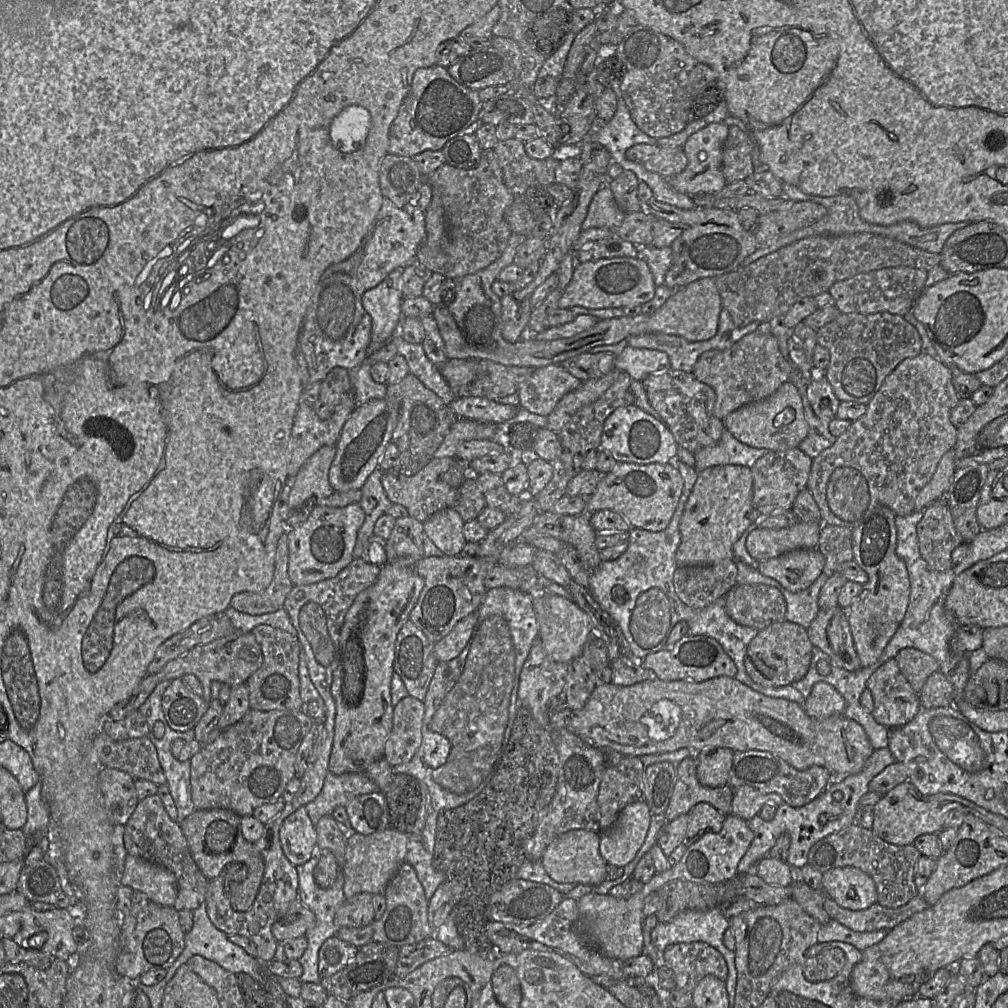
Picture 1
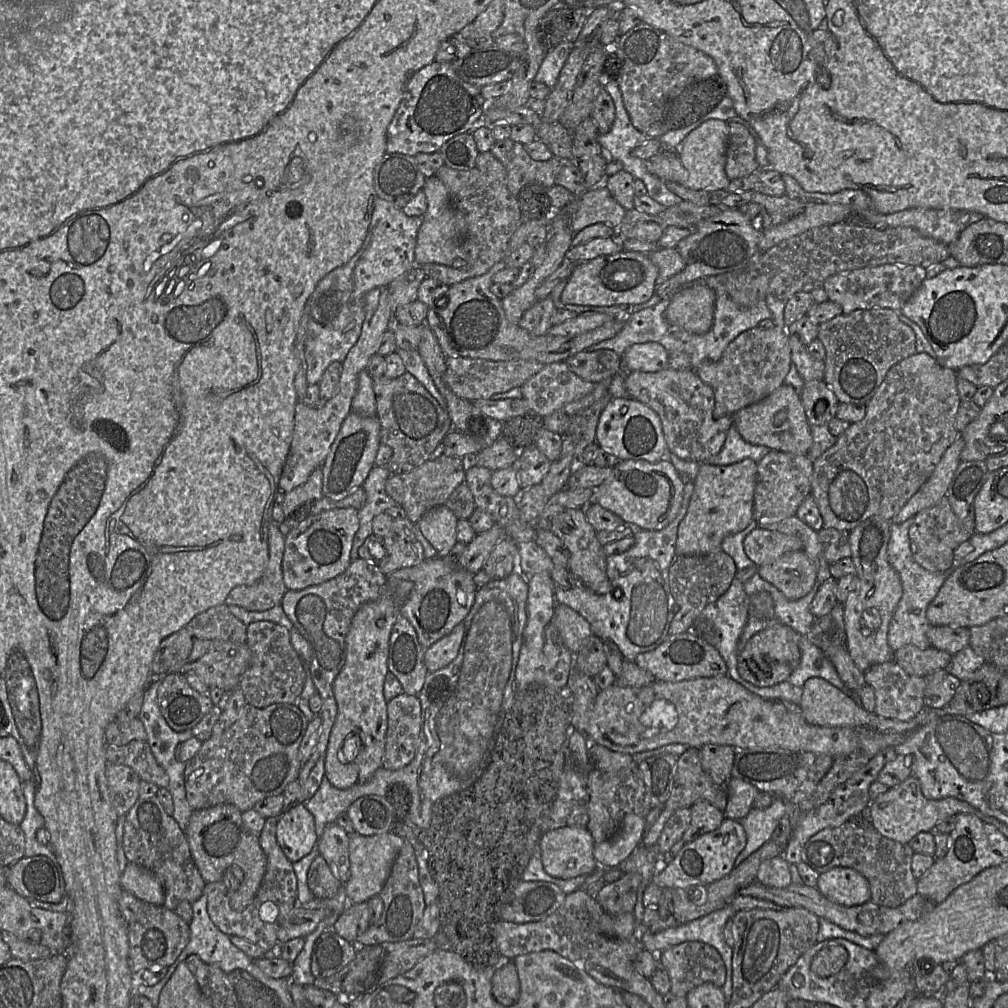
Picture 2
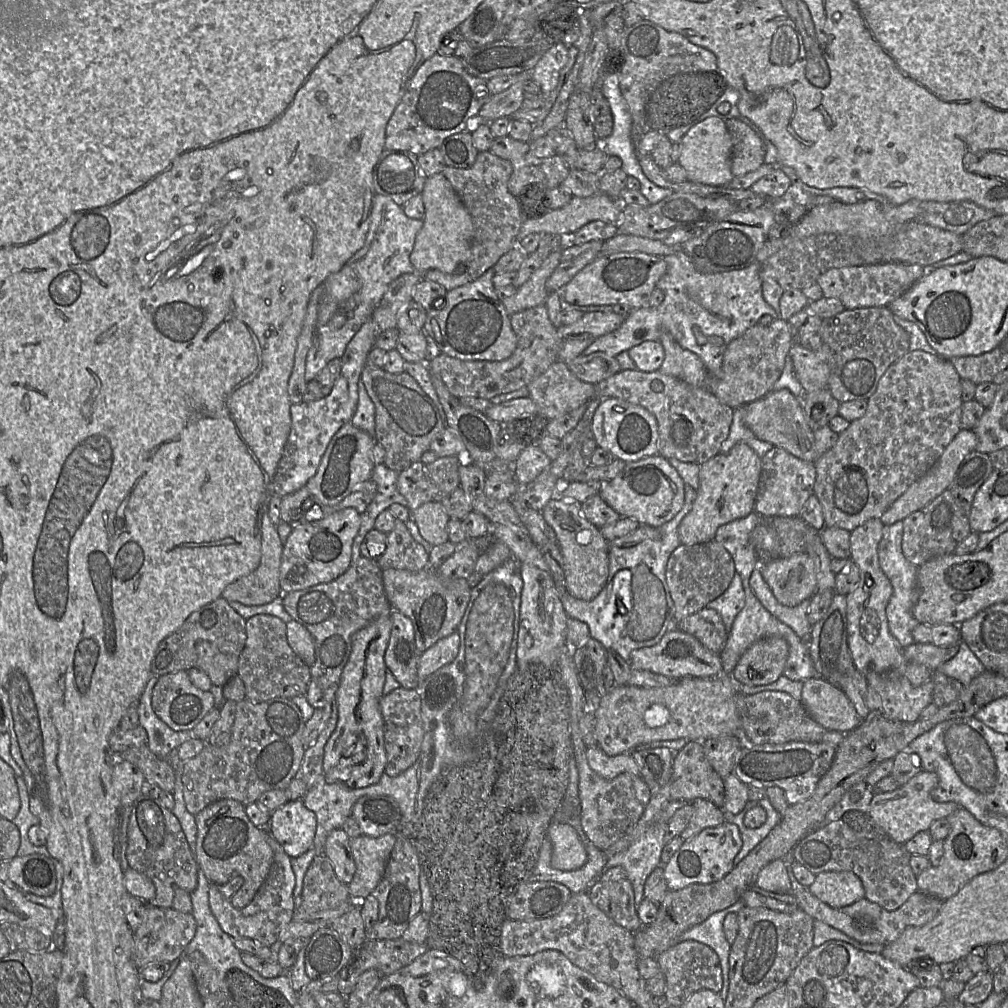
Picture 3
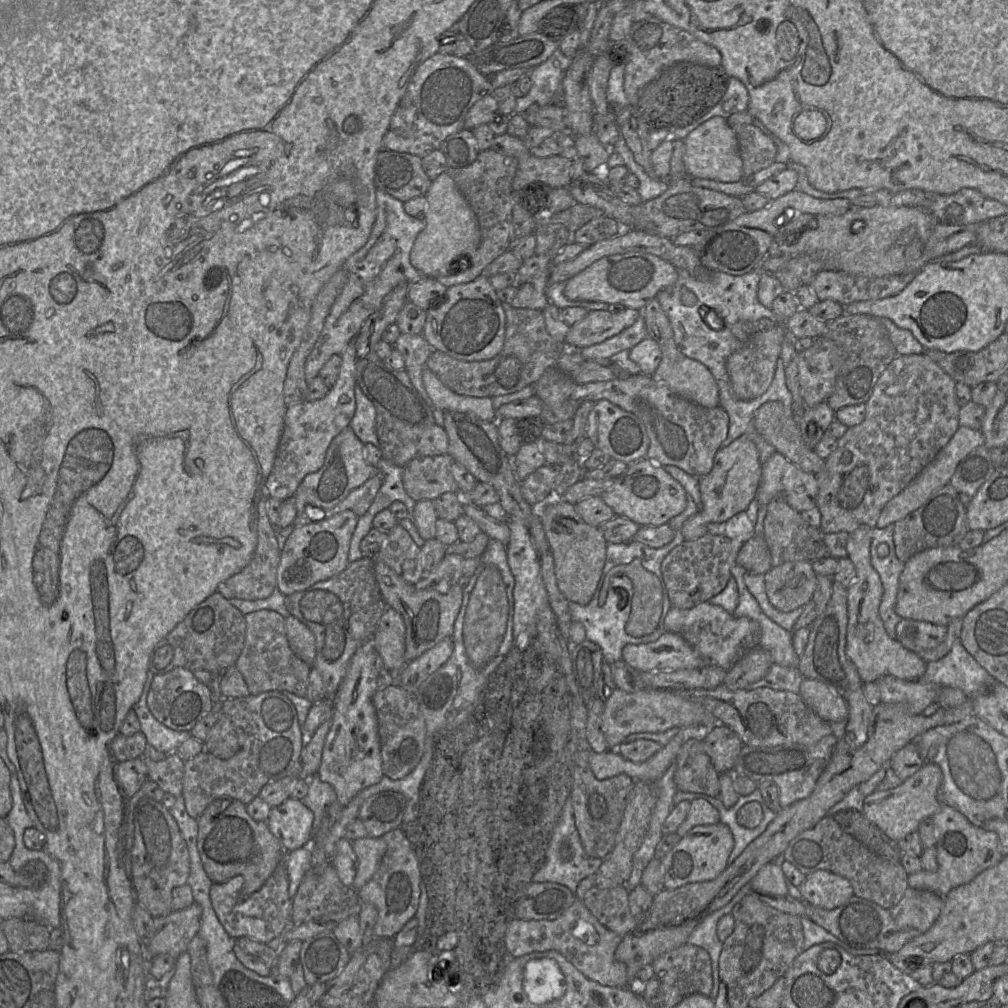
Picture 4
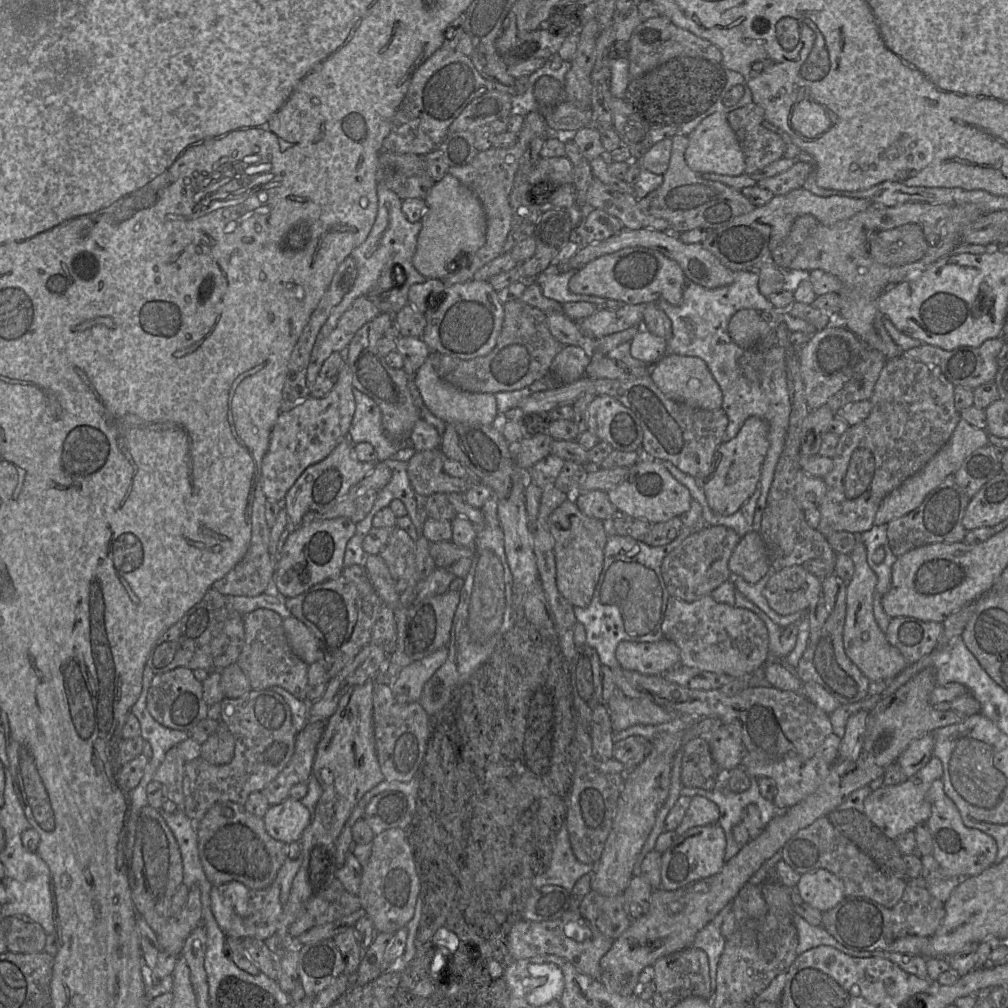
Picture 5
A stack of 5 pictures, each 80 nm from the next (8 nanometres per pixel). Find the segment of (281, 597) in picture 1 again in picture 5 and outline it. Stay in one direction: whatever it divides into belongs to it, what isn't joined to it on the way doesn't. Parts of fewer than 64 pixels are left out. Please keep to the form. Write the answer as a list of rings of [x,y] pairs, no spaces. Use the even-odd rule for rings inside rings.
[[[261,476],[256,486],[251,514],[251,539],[245,556],[224,577],[212,584],[212,589],[223,595],[254,597],[262,594],[270,580],[274,577],[276,562],[269,554],[271,528],[265,519],[265,504],[267,498],[262,491]]]

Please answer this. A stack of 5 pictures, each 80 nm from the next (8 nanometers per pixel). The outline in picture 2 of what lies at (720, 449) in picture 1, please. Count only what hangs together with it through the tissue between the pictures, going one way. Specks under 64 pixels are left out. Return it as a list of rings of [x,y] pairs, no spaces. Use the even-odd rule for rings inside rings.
[[[732,424],[727,431],[722,449],[704,463],[713,465],[731,465],[746,458],[758,463],[771,449],[763,445],[754,445],[743,439],[736,426]]]

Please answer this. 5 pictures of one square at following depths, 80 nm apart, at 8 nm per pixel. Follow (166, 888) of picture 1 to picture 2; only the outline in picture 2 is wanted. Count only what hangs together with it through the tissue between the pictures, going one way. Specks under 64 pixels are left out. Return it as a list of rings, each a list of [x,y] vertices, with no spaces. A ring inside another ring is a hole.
[[[128,861],[121,876],[123,890],[153,905],[163,906],[165,893],[159,879],[149,870]]]

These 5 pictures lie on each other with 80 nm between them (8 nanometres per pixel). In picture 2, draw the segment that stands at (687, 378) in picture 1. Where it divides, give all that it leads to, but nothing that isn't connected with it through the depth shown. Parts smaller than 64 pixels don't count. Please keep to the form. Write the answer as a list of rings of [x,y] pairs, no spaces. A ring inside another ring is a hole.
[[[667,367],[657,372],[627,372],[624,384],[630,398],[646,405],[660,418],[669,454],[704,463],[722,449],[733,418],[714,418],[713,389],[698,377],[694,369],[674,370]]]

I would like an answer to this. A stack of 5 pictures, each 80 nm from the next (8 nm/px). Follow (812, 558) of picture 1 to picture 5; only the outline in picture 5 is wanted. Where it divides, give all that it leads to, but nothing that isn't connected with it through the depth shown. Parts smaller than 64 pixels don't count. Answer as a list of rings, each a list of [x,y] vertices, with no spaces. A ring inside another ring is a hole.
[[[803,566],[786,567],[772,571],[764,596],[781,616],[808,611],[822,596],[822,581]]]

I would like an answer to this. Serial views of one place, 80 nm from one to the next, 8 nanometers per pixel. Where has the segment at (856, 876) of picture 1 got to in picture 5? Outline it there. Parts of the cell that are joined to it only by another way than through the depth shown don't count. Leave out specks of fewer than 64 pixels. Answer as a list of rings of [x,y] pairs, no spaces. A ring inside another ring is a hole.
[[[826,869],[801,875],[795,887],[805,903],[825,912],[845,898],[843,881]]]

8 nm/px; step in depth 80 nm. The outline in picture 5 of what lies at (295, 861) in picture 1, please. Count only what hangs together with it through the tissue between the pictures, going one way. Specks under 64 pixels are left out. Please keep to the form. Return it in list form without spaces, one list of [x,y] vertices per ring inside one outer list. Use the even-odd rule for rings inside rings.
[[[289,796],[282,803],[270,806],[263,821],[272,838],[290,845],[299,843],[310,824],[311,814],[301,801]]]

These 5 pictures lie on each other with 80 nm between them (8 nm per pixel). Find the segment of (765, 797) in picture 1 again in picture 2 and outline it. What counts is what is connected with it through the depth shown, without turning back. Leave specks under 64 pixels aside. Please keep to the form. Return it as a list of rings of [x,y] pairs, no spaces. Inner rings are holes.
[[[731,777],[725,785],[728,793],[725,818],[739,820],[746,817],[754,806],[759,790],[752,784],[734,777]]]

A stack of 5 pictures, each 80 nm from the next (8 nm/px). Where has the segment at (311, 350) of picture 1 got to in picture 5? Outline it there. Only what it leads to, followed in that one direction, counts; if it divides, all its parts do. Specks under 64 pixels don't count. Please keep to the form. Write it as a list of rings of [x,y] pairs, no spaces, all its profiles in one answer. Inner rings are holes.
[[[378,183],[377,195],[378,212],[371,231],[367,239],[351,253],[357,266],[356,280],[342,301],[332,309],[312,349],[306,376],[309,389],[313,387],[323,363],[333,352],[344,354],[355,333],[380,313],[396,315],[409,303],[410,287],[427,281],[412,262],[422,222],[408,221],[402,212],[403,200],[384,183]]]

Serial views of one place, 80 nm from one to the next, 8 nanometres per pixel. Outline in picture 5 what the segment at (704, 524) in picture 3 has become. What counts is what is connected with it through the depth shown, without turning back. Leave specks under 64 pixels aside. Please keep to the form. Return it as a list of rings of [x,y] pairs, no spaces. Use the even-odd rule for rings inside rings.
[[[749,417],[738,434],[718,447],[710,474],[703,481],[703,491],[711,510],[729,516],[741,509],[756,491],[761,478],[762,466],[769,448],[769,425],[757,417]]]

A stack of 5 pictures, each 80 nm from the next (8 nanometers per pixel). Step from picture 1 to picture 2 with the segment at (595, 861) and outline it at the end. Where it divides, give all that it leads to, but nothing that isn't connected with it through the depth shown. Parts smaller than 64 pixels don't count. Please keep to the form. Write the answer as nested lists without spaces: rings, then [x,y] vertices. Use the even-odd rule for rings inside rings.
[[[564,826],[549,830],[539,842],[543,868],[559,879],[590,874],[599,866],[593,856],[594,844],[587,828]]]

